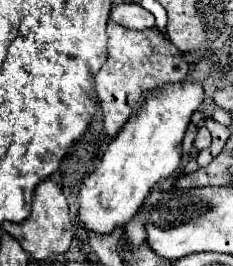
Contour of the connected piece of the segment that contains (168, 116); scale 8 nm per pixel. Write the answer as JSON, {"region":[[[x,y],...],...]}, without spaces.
{"region":[[[179,82],[179,84],[167,84],[161,90],[153,90],[147,94],[145,102],[141,104],[141,110],[137,116],[133,116],[127,126],[115,136],[113,142],[109,142],[105,156],[101,158],[97,170],[85,178],[81,190],[79,190],[79,222],[87,232],[95,234],[111,234],[115,228],[125,226],[141,208],[145,196],[149,190],[165,178],[171,178],[177,174],[181,164],[181,142],[185,136],[185,130],[191,122],[193,112],[203,102],[203,86],[199,82]]]}

